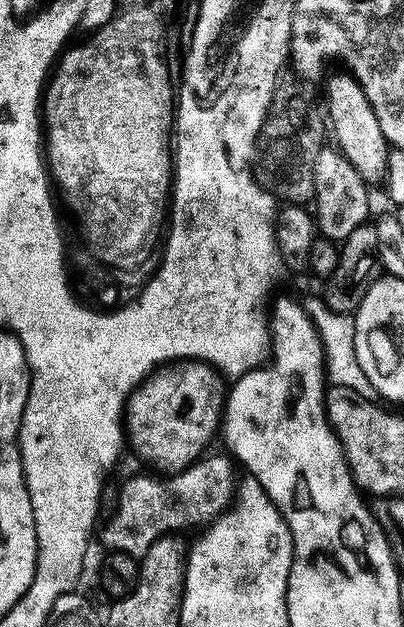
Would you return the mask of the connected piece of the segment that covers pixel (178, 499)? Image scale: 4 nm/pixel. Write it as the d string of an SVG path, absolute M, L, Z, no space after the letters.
M205 455L183 472L130 477L121 486L116 513L104 528L104 544L108 550L139 558L163 536L179 533L179 528L199 529L227 512L236 499L238 468L231 455L223 455Z

